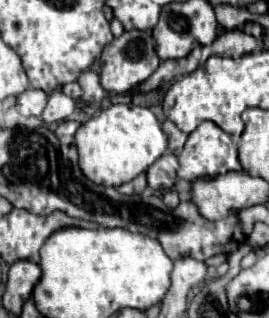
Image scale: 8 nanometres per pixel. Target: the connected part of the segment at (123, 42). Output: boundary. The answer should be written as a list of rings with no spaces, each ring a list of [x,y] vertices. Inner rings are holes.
[[[128,30],[120,38],[114,38],[110,44],[106,44],[102,52],[100,80],[108,92],[124,94],[134,86],[138,86],[140,82],[144,82],[158,68],[158,64],[160,64],[160,58],[156,54],[156,42],[152,34],[142,30]]]

